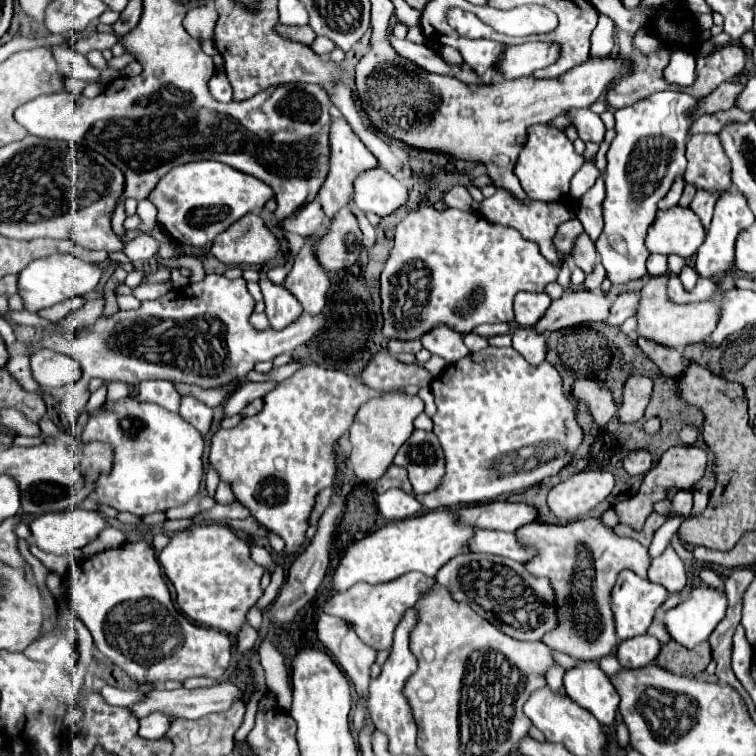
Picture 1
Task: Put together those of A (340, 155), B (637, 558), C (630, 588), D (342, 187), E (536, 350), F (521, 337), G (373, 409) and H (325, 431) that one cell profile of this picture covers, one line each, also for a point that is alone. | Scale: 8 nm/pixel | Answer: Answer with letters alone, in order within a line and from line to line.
A D
B
C
E F
G
H

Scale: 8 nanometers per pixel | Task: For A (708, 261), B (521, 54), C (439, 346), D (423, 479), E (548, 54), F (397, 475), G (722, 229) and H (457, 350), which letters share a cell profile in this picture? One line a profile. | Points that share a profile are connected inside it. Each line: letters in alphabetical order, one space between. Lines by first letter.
A G
B E
C H
D
F

